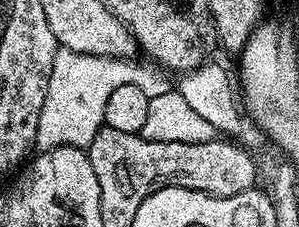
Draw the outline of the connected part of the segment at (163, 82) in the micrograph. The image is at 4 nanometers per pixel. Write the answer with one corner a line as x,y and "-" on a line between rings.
59,48
55,52
51,80
47,80
47,97
43,100
43,112
39,112
36,149
42,151
54,150
60,146
74,146
85,150
105,125
107,100
111,97
111,92
115,92
115,88
121,87
122,84
136,82
149,99
163,96
163,92
171,89
170,75
152,65
149,66
136,66
129,58
91,56

